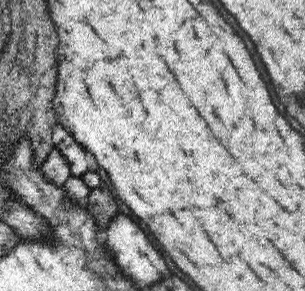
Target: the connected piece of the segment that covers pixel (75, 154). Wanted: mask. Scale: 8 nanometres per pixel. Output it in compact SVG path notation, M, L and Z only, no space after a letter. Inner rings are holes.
M61 123L54 127L52 140L54 148L59 149L70 164L71 176L82 176L89 169L85 159L87 150L65 130Z

